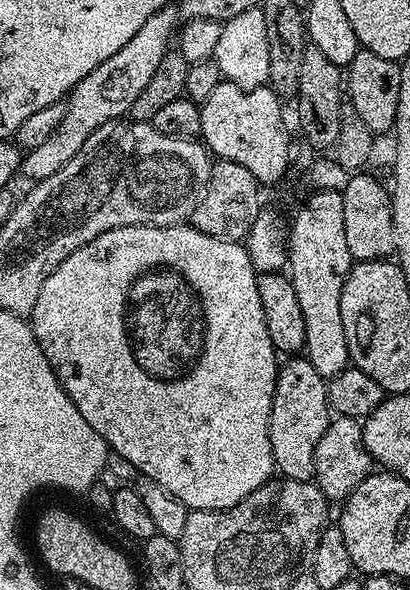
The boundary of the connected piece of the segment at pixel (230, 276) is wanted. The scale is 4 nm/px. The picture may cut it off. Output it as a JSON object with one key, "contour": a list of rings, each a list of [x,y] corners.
{"contour":[[[149,224],[124,226],[123,228],[112,230],[108,234],[100,234],[100,238],[88,242],[88,246],[76,250],[76,254],[72,254],[64,262],[60,262],[60,266],[56,266],[56,270],[52,270],[52,274],[48,274],[48,282],[44,282],[44,290],[40,290],[40,298],[36,298],[36,306],[28,317],[28,323],[34,330],[34,343],[36,347],[42,352],[44,358],[48,358],[56,378],[62,383],[62,388],[70,395],[72,402],[80,410],[80,414],[84,414],[88,426],[92,426],[92,430],[96,430],[104,437],[107,445],[109,445],[113,452],[122,454],[128,462],[132,462],[132,466],[136,468],[139,474],[154,483],[158,483],[168,494],[175,496],[179,502],[186,505],[187,509],[190,510],[197,510],[199,508],[231,508],[236,506],[236,502],[248,498],[248,494],[252,494],[252,490],[256,490],[261,484],[266,483],[276,472],[274,455],[270,445],[270,411],[274,401],[274,387],[276,386],[276,378],[278,377],[280,367],[280,356],[272,346],[272,338],[268,338],[268,326],[264,322],[264,310],[260,306],[258,278],[259,273],[255,271],[249,254],[241,243],[224,242],[220,238],[212,238],[208,234],[198,232],[193,226],[171,226],[168,228],[151,228]]]}

